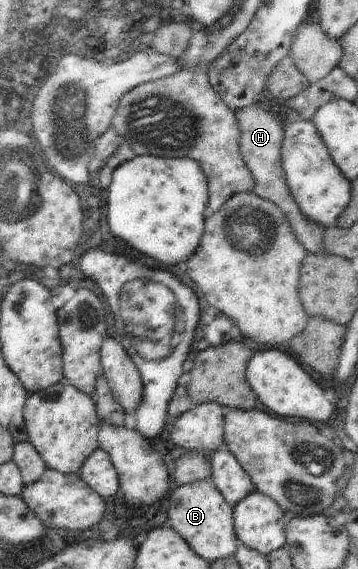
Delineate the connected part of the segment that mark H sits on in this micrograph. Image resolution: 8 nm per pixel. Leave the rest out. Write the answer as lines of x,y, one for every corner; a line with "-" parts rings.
254,102
250,106
234,111
240,129
240,154
255,180
255,185
251,191
260,198
271,200
286,215
297,239
304,245
308,254
324,253
323,240
325,229
306,220
300,207
292,198
287,185
286,175
281,163
281,148
285,135
285,124
276,119
270,111
263,109
259,102

